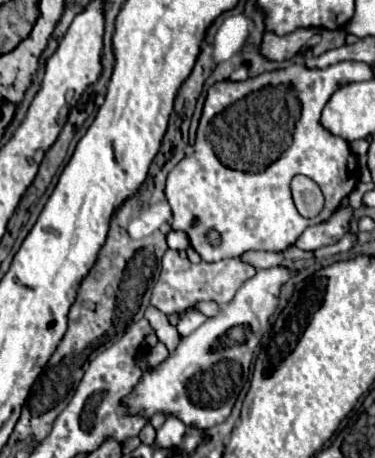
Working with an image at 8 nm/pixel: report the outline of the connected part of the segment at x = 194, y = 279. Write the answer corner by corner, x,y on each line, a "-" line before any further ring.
168,250
162,258
162,272
152,290
150,304
164,312
166,316
188,310
192,304
200,300
216,300
218,304
228,304
236,290
256,274
256,268
244,262
240,256
224,258
218,262
198,262
192,264
188,258
180,258
176,250

